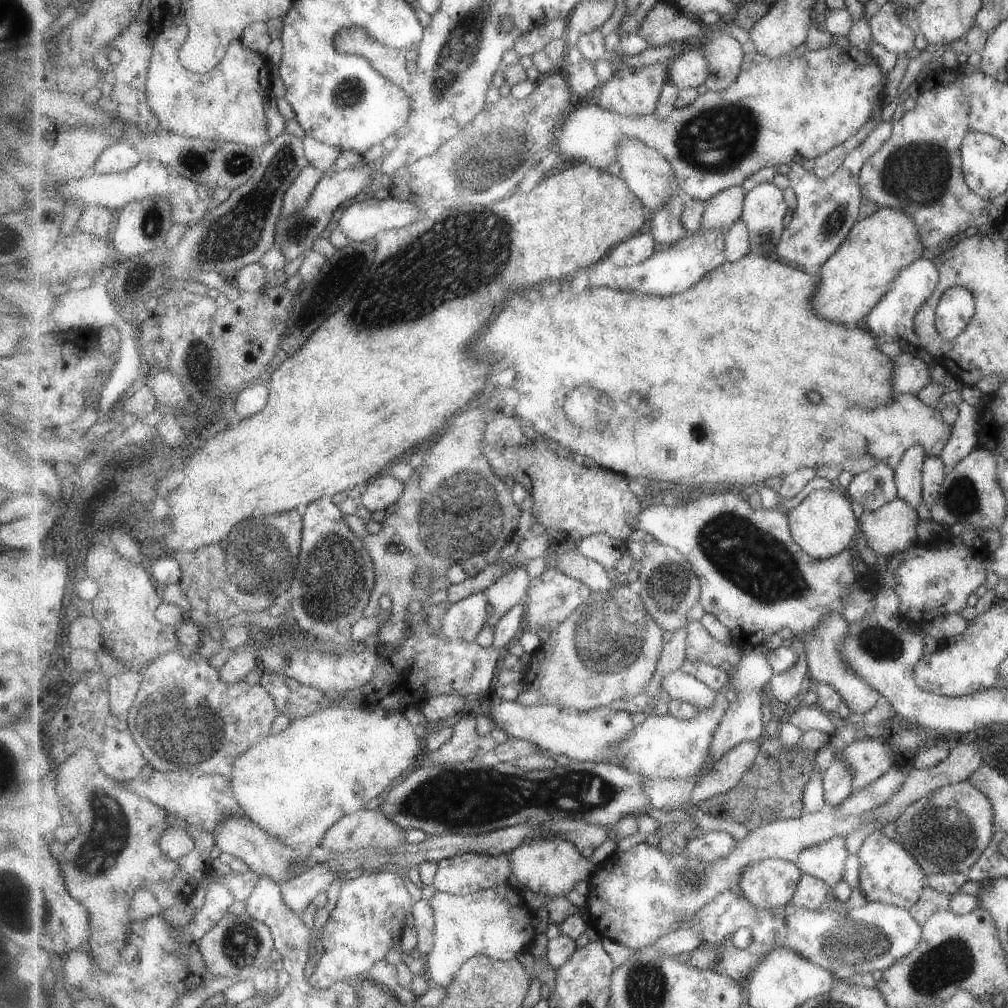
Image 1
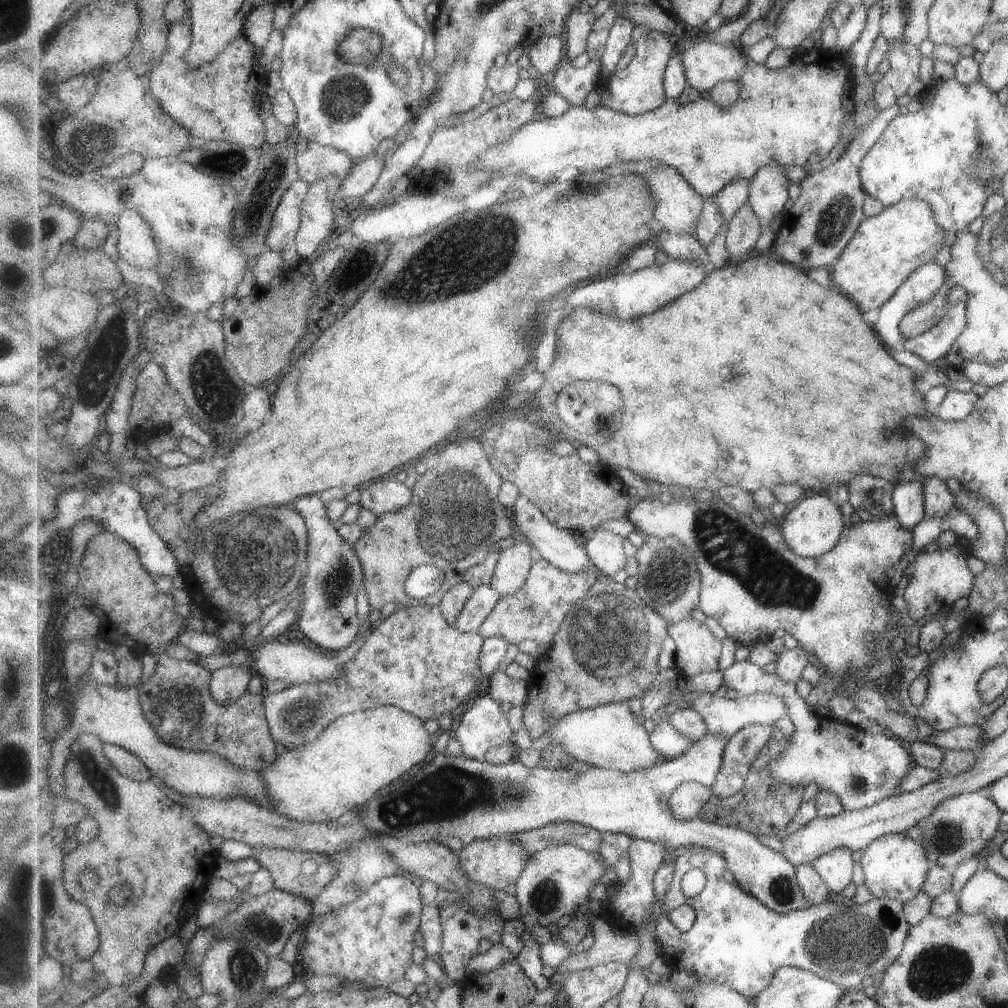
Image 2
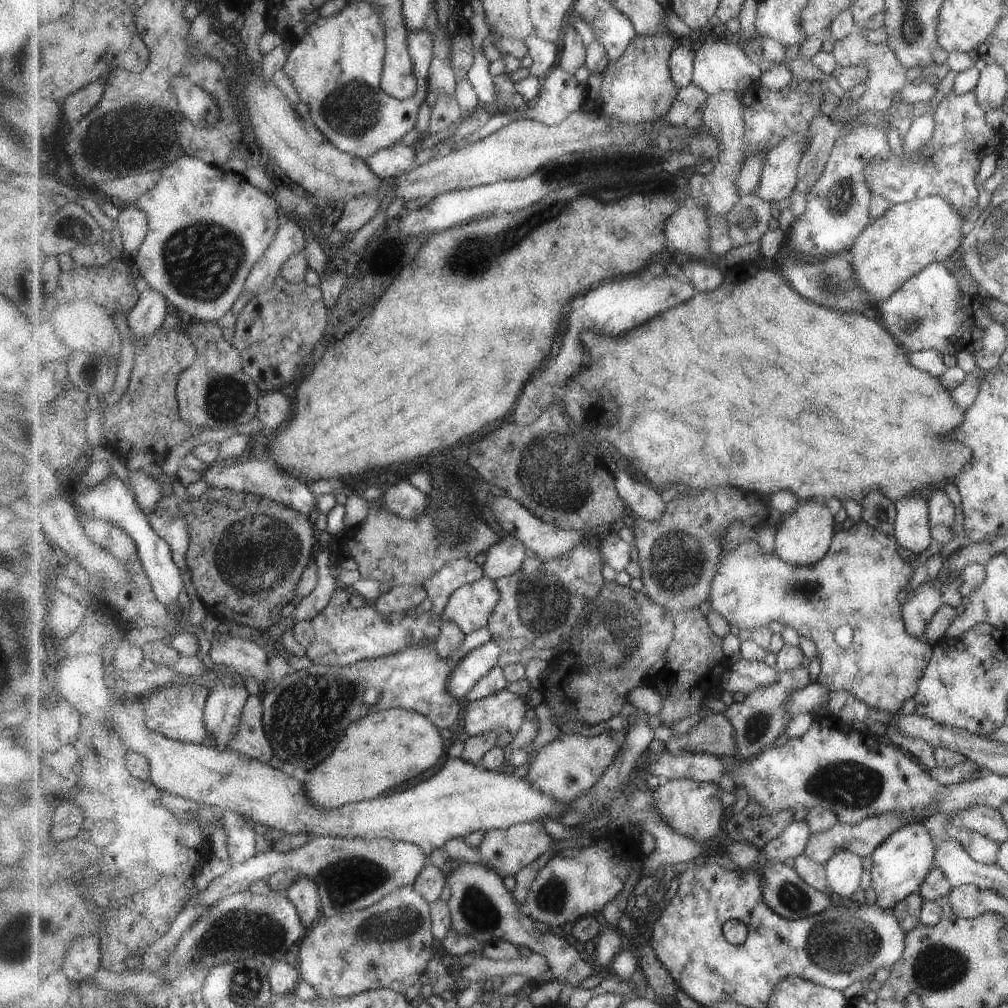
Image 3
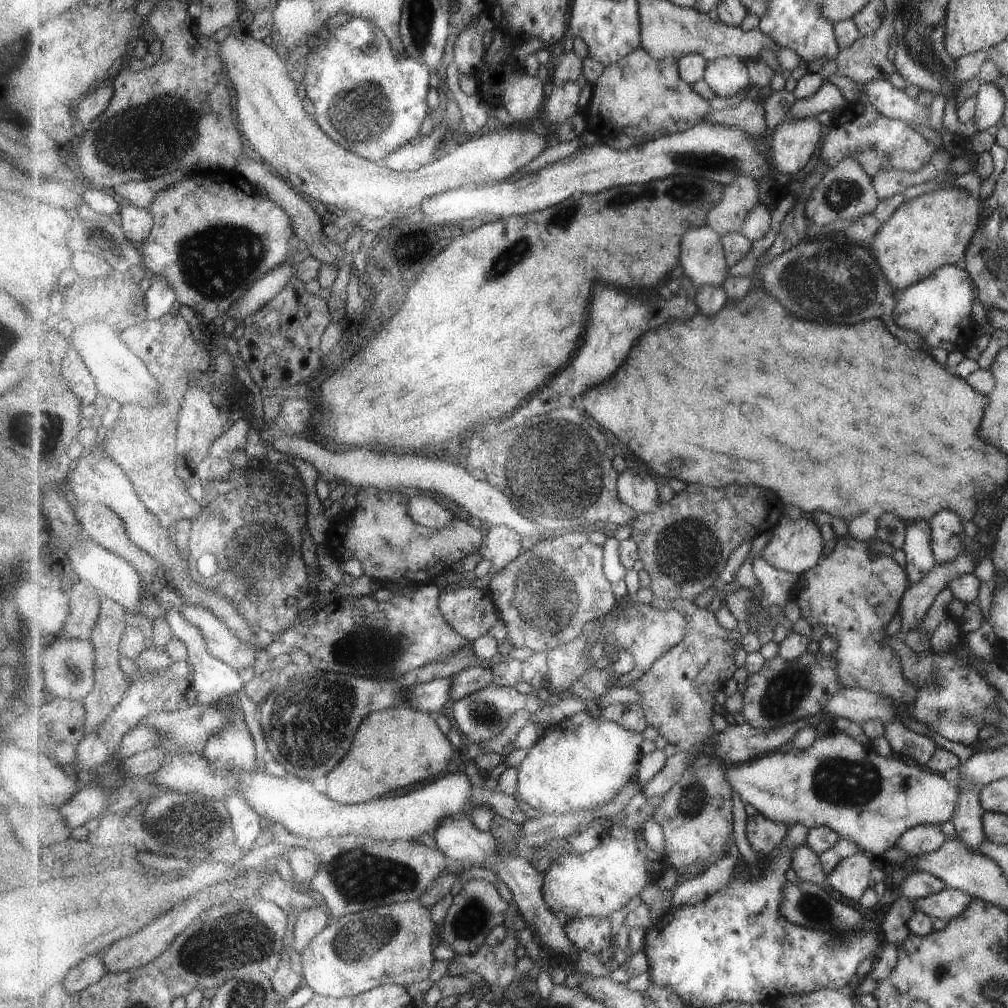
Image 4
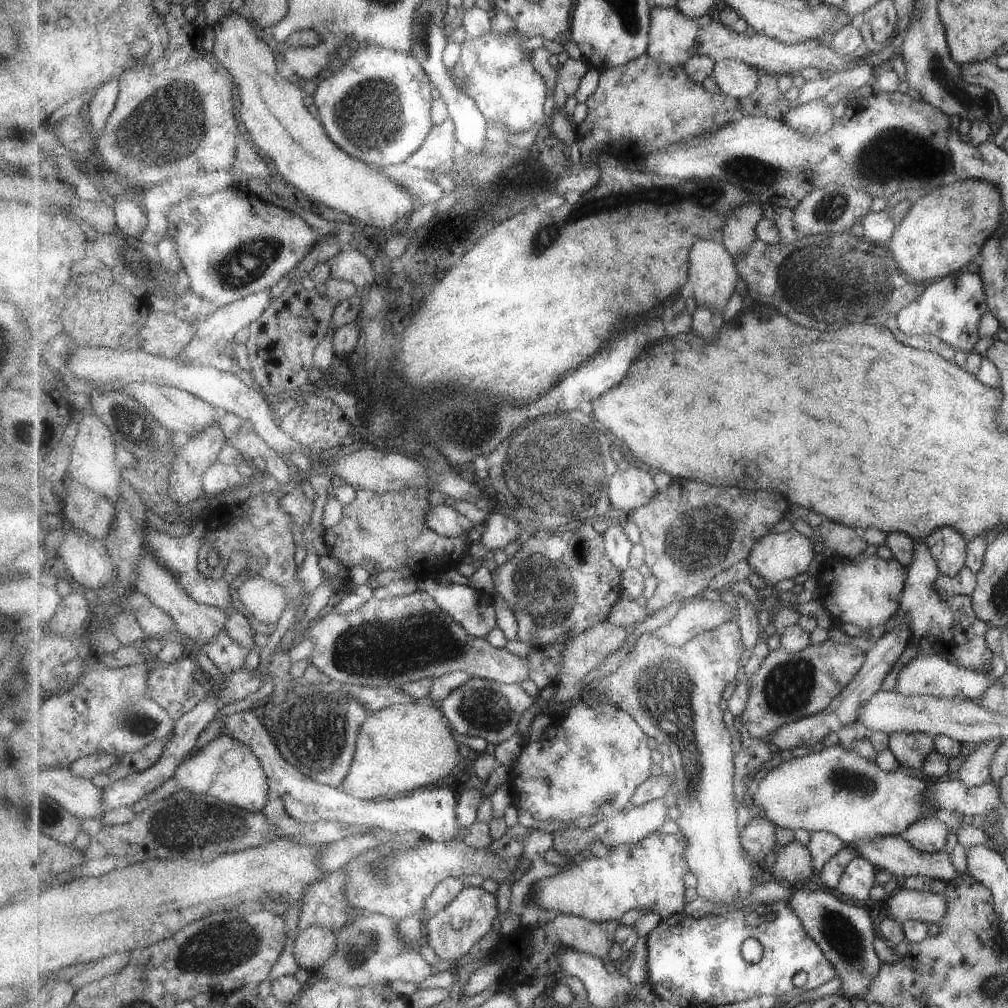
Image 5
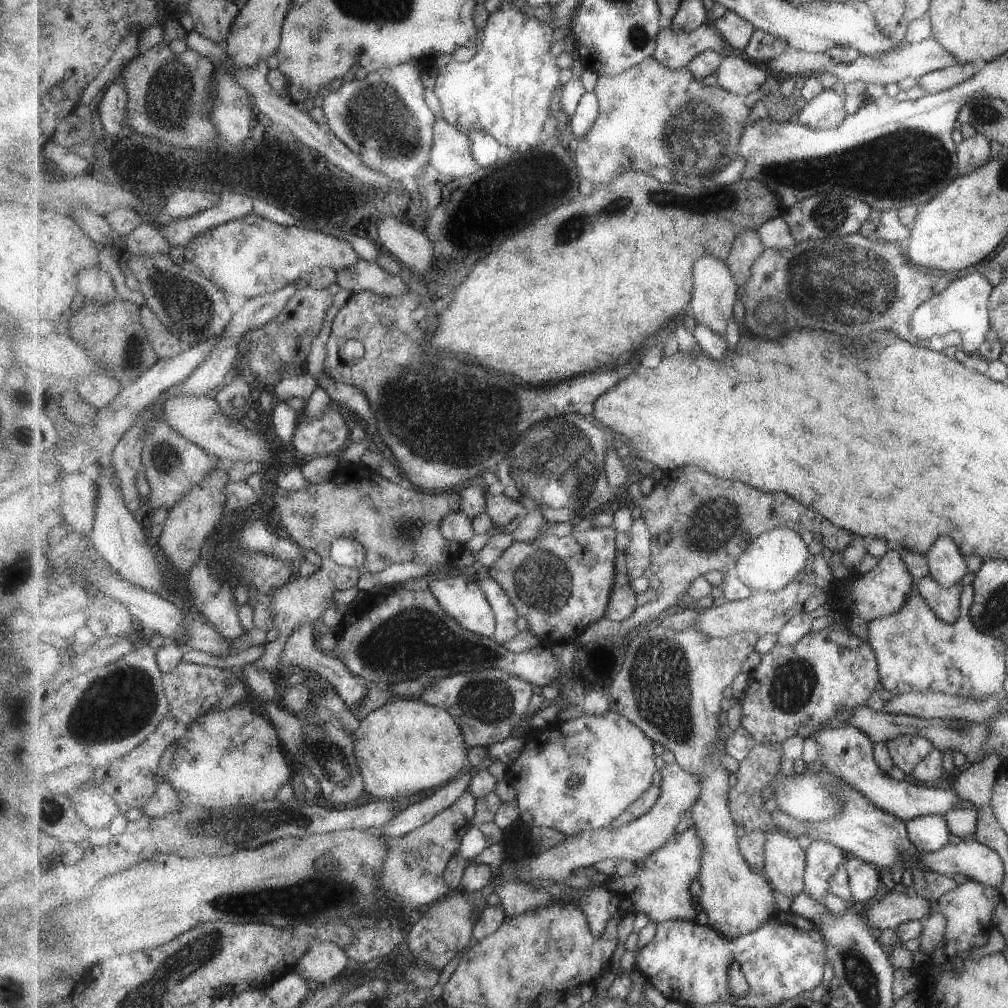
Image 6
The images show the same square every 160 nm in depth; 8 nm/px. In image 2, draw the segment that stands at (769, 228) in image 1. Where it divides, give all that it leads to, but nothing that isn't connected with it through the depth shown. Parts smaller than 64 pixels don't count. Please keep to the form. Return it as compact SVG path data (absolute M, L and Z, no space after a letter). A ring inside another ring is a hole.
M771 163L765 165L753 178L749 202L754 213L762 222L762 233L757 241L755 253L771 250L776 243L778 233L769 230L769 224L775 216L784 216L785 204L789 200L791 180L785 174L784 165Z

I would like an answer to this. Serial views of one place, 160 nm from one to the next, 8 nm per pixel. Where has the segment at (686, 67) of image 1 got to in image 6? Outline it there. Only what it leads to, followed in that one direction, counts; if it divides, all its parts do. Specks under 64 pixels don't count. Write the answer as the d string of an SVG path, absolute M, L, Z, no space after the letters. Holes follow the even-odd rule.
M733 53L724 55L715 74L718 78L717 87L738 95L748 95L759 90L771 75L766 66L756 64L749 58L743 60L741 56L733 56Z

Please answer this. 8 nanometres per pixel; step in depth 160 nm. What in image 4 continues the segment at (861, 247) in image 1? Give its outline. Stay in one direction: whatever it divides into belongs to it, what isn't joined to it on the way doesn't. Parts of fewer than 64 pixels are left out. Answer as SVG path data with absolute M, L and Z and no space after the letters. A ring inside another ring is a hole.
M941 188L911 200L905 200L881 226L869 244L883 276L897 293L909 286L933 276L937 268L955 265L964 256L973 232L980 223L982 204L976 193Z

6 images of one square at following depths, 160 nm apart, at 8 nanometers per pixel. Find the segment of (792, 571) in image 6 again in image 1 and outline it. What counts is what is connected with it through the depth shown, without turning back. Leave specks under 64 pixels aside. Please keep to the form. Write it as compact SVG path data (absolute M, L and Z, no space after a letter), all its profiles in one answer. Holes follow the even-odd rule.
M815 489L811 491L795 508L789 511L788 519L793 538L809 556L816 559L826 559L847 547L854 545L859 535L857 519L851 508L851 499L841 494L841 489Z

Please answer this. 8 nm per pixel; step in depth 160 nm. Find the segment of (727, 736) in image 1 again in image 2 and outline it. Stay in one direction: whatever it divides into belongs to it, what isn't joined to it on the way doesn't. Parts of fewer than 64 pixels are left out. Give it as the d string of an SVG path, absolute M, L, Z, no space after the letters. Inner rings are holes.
M707 733L680 757L630 773L605 767L597 767L586 772L576 772L573 769L548 769L541 765L529 767L519 763L518 759L494 765L482 758L470 759L439 753L425 765L425 768L416 770L409 778L385 794L373 796L359 809L353 810L350 816L354 819L360 818L373 833L415 844L431 841L443 843L446 838L459 838L468 844L479 839L538 829L554 822L571 821L601 832L621 832L635 839L661 843L669 855L670 851L681 846L705 847L721 853L727 861L726 868L734 875L735 882L770 909L784 915L806 909L811 906L811 902L798 883L796 866L785 858L783 853L778 854L775 850L764 846L759 842L758 836L748 830L712 823L701 818L692 821L679 820L670 808L672 792L682 782L687 780L702 782L708 787L715 784L721 772L727 743L728 740L723 737Z

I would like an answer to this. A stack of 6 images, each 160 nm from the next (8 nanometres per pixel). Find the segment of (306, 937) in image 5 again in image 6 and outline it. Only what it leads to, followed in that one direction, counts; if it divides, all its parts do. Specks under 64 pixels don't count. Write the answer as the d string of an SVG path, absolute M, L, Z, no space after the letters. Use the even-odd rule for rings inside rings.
M320 942L309 951L295 967L294 972L308 981L325 986L335 980L349 966L349 955L338 944Z

